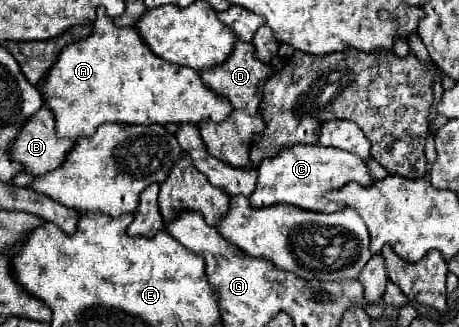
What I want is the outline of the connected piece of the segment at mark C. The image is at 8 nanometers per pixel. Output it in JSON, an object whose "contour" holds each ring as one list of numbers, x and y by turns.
{"contour":[[294,145,284,147,278,151,278,155,268,157,258,167,258,183,254,193,248,197,250,205,270,207,276,203,294,205,308,211,324,211,326,199,324,193,332,189,344,187,344,183,356,181,360,185,372,183,372,177,368,175,366,163,358,159,356,155,336,149,336,147,322,147,322,145]]}

